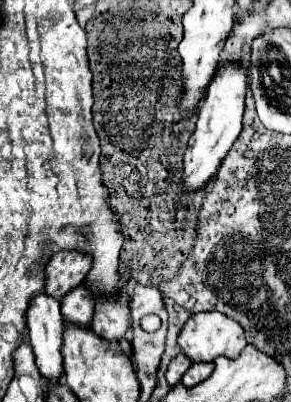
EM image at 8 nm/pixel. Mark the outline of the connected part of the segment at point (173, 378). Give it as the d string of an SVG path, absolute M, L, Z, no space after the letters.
M184 353L176 355L176 357L170 361L170 365L168 365L168 373L166 373L168 383L170 383L170 385L180 383L182 375L188 371L188 367L190 367L190 365L192 365L192 361L190 361L190 359L188 359Z

